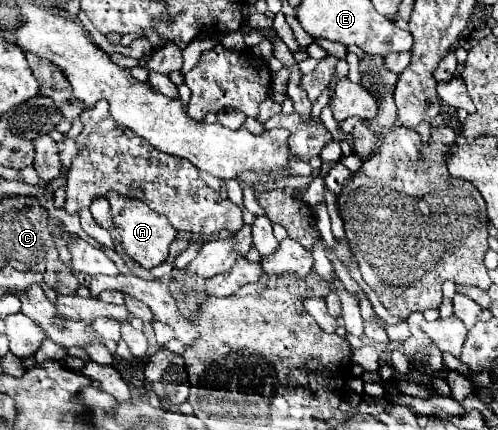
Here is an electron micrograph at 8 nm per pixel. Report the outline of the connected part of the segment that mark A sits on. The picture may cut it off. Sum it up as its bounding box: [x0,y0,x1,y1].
[106,192,176,268]

